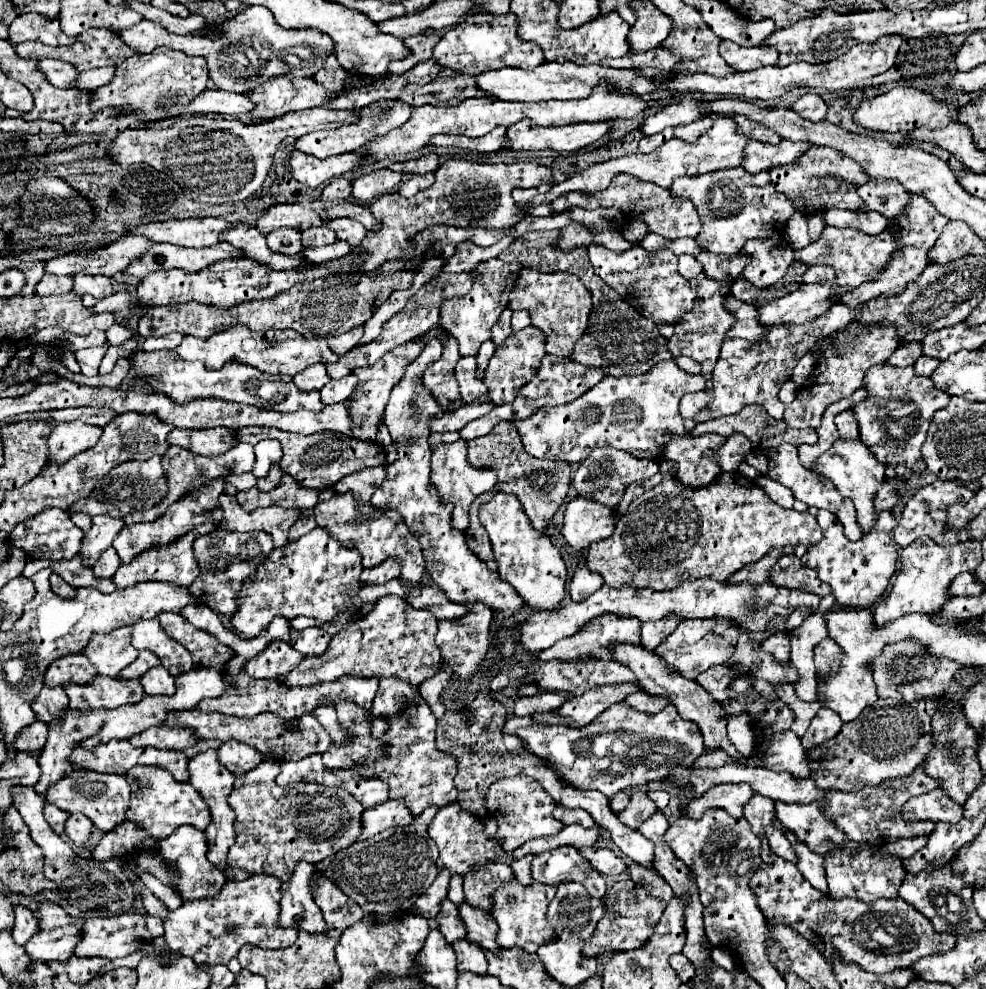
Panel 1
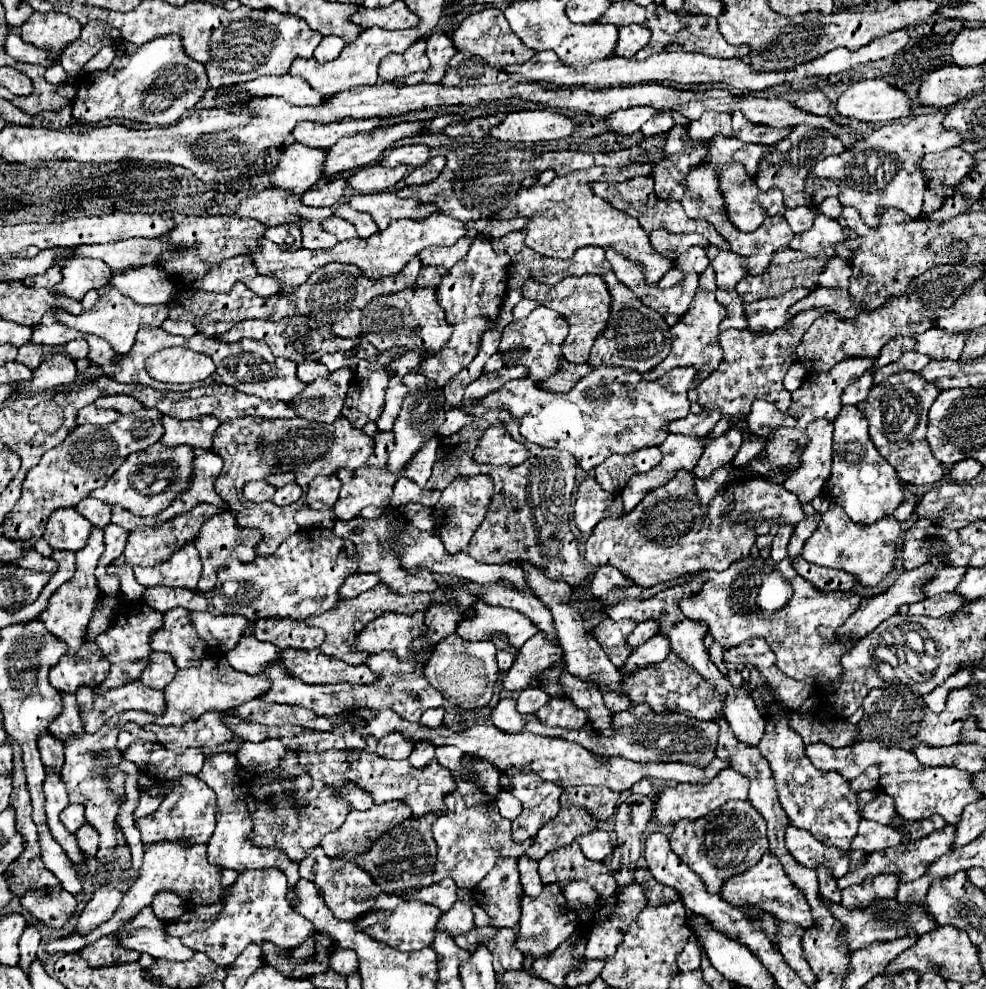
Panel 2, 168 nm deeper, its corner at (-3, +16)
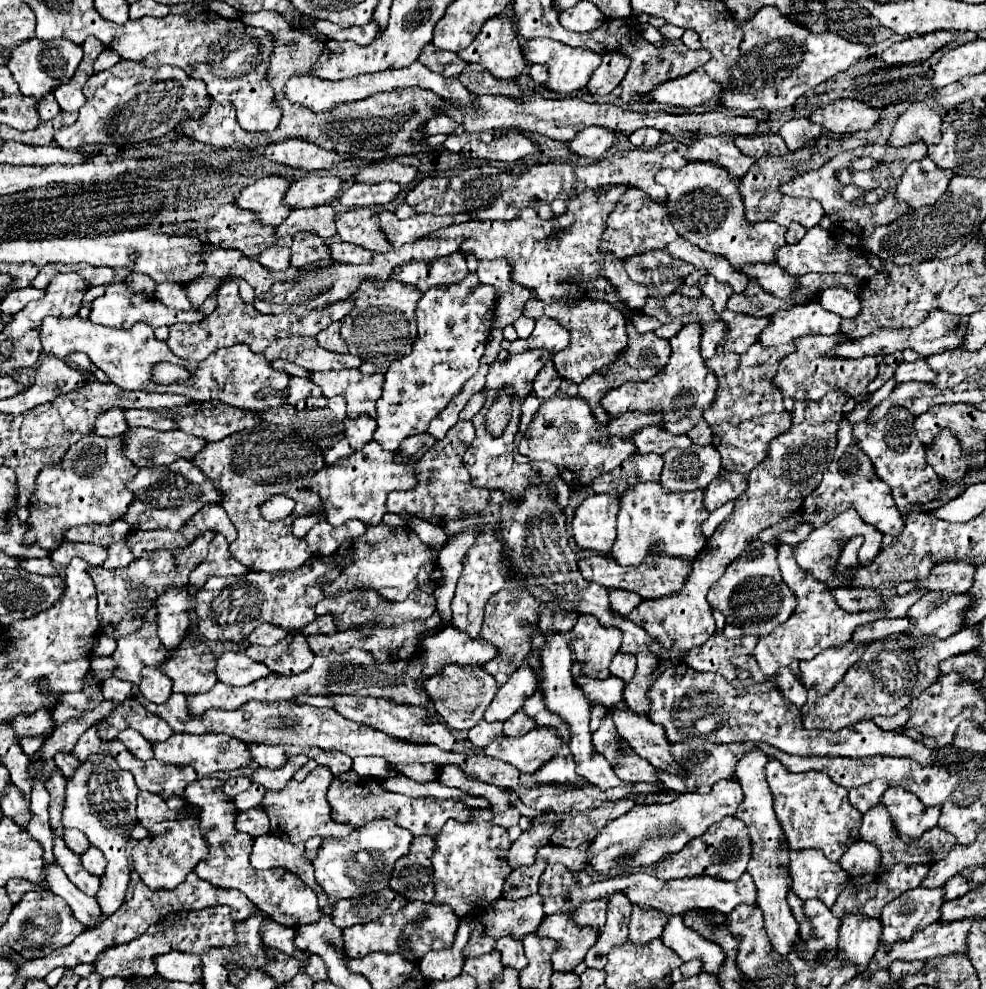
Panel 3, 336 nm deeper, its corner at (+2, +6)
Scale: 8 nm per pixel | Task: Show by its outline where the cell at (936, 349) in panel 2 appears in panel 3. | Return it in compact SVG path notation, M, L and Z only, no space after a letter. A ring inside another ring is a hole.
M904 350L902 352L902 362L898 366L898 370L894 372L896 382L932 382L932 378L936 378L936 374L932 374L930 366L928 366L928 358L918 358L918 354L912 354L912 350Z

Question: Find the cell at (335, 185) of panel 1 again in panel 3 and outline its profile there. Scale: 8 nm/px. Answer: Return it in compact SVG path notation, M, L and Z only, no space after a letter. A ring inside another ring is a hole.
M312 206L304 210L292 210L290 216L276 228L278 236L296 234L296 232L312 232L318 234L322 240L332 240L336 234L334 226L334 208L332 206Z

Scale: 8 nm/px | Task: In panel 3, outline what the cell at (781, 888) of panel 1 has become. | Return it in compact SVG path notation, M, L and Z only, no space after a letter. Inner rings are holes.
M632 872L632 874L620 876L620 878L596 880L592 886L568 894L568 898L572 898L574 906L578 906L584 900L596 900L600 896L604 896L608 900L614 892L626 892L626 896L630 898L632 904L664 910L668 914L684 914L690 908L704 908L704 910L730 914L736 906L742 906L742 904L756 906L756 884L752 882L752 876L748 872L742 874L742 878L736 882L724 882L724 880L716 880L716 878L708 878L708 876L690 876L690 878L676 878L676 880L664 882L648 872Z

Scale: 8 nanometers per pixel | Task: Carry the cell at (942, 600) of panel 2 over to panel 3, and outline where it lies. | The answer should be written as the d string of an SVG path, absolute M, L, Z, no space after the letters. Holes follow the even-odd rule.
M882 618L876 622L870 622L854 632L854 642L872 642L882 640L892 634L906 632L912 626L912 618Z

